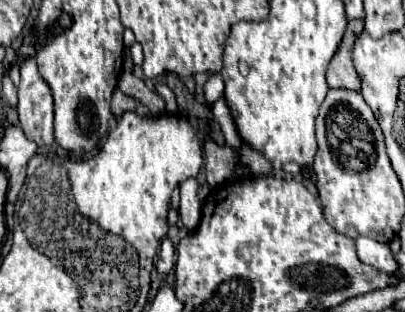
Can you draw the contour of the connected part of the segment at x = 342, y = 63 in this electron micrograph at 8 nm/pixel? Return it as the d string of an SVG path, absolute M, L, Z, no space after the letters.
M349 20L341 46L335 52L335 56L327 68L327 84L331 88L359 90L359 76L353 68L353 58L351 58L351 48L353 48L355 36L359 36L359 32L363 32L363 20Z

